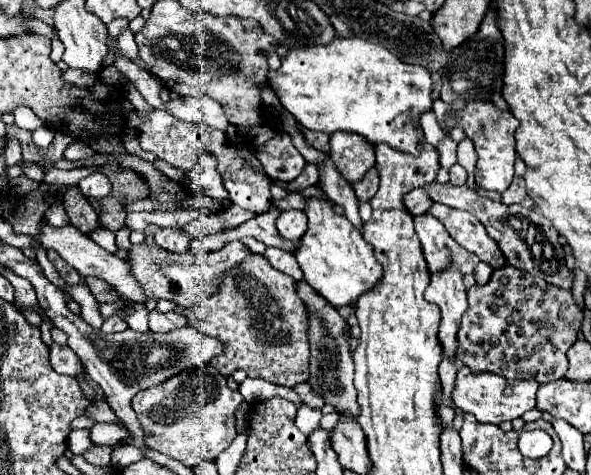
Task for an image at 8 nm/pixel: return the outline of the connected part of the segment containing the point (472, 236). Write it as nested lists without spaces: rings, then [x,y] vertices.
[[[434,203],[430,209],[430,215],[434,215],[444,223],[444,227],[456,239],[458,245],[474,253],[480,261],[488,263],[492,269],[498,269],[506,263],[498,249],[498,243],[494,243],[488,237],[488,233],[484,231],[484,225],[472,213]]]

